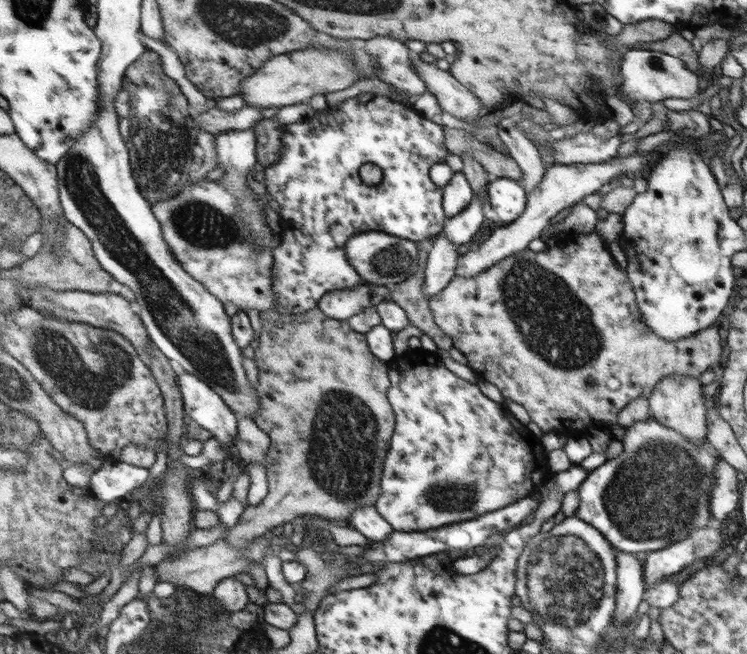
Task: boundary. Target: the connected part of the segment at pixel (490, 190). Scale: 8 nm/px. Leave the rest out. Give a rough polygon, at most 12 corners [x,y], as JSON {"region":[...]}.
{"region":[[508,178],[487,186],[501,224],[526,210],[524,187]]}

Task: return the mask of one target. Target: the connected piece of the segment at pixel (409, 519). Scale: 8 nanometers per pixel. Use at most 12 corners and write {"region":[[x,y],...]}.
{"region":[[428,351],[392,363],[393,531],[488,515],[547,442]]}

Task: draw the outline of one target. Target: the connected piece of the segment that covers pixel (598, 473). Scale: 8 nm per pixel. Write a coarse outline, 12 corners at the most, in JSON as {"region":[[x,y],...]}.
{"region":[[650,416],[580,484],[624,553],[716,525],[720,454]]}

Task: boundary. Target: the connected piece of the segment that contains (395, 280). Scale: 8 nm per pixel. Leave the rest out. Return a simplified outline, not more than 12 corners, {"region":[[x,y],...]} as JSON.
{"region":[[368,231],[347,240],[365,283],[396,285],[419,268],[418,243]]}

